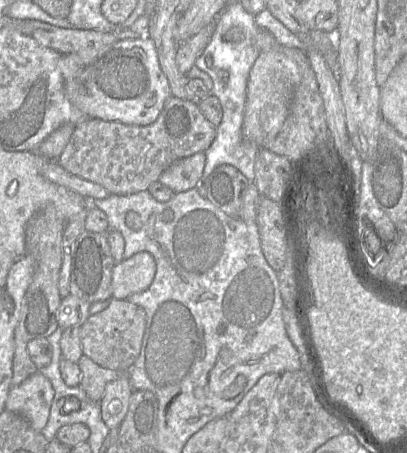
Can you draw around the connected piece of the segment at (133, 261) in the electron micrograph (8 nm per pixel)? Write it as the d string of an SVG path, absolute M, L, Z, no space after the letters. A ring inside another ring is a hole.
M138 252L123 259L112 270L112 298L127 299L132 294L147 290L155 273L155 259L149 252Z

